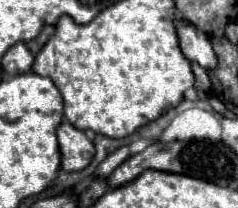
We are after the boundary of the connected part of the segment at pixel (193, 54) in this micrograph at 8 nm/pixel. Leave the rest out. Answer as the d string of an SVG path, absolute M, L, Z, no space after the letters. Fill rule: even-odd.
M180 18L174 24L176 24L176 32L180 38L180 48L182 48L184 56L190 62L200 64L204 70L214 70L216 52L212 50L210 38L206 34L200 34L200 30L196 30L196 26L184 26L184 22L180 22Z

